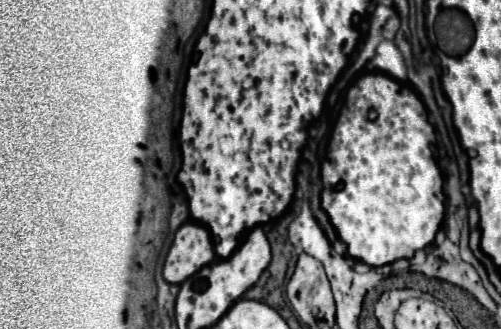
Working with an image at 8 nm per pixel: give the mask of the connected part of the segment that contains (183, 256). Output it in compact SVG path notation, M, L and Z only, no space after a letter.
M186 222L178 228L172 248L168 250L164 278L170 284L180 284L190 278L194 270L200 270L202 264L210 264L212 260L216 260L216 252L206 226Z

